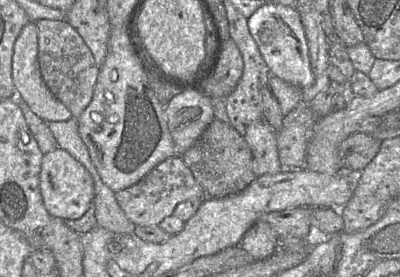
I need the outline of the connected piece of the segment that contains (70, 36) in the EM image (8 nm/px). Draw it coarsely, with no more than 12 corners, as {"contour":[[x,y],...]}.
{"contour":[[40,19],[42,78],[78,118],[99,67],[78,31]]}

